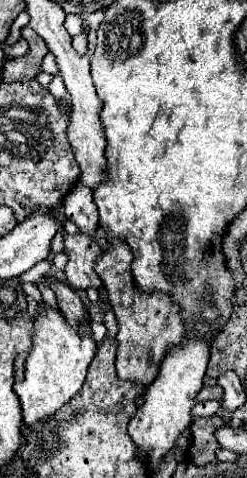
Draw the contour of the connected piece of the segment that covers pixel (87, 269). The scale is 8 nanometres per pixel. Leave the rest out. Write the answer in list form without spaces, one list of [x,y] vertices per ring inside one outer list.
[[[64,234],[64,254],[68,256],[66,264],[66,282],[76,290],[100,288],[102,280],[94,272],[96,258],[102,248],[96,240],[86,234]]]

